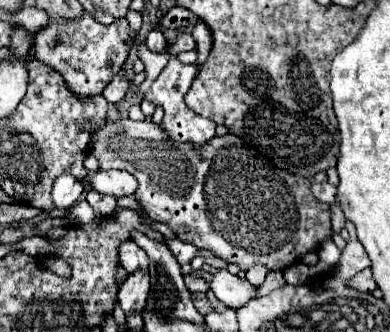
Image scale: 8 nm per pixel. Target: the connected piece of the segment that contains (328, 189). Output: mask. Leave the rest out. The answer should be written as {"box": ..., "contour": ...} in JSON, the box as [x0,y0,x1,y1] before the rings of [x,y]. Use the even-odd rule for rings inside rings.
{"box":[311,183,337,203],"contour":[[[313,183],[311,187],[313,191],[313,197],[317,201],[323,201],[323,203],[335,203],[337,201],[337,187],[333,187],[331,183]]]}

